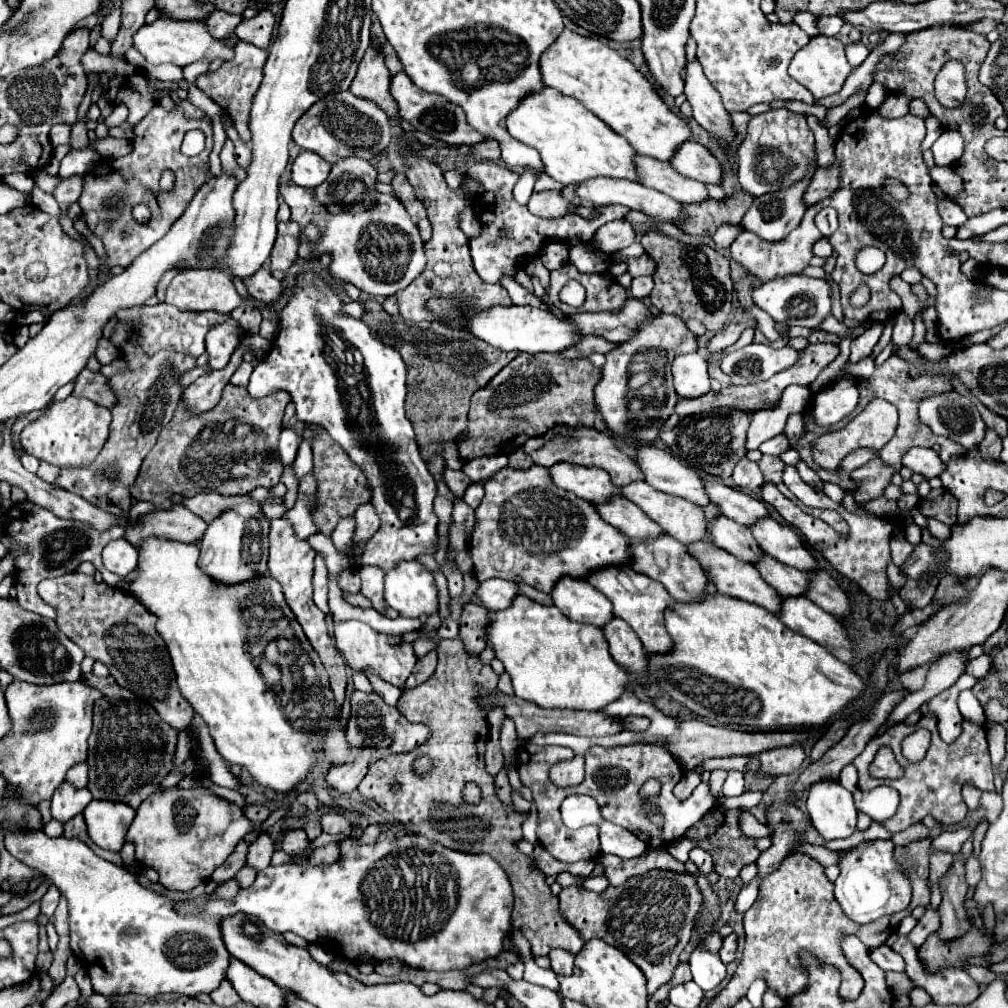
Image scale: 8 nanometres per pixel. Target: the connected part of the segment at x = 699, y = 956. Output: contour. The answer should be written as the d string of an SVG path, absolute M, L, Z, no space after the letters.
M701 945L697 949L693 949L693 953L689 957L689 967L691 967L691 973L693 973L693 981L703 991L717 989L727 975L725 965L721 963L719 955L709 951L707 947L701 947Z

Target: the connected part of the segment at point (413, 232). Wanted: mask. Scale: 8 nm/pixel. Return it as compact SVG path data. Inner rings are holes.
M287 181L279 187L279 191L291 209L291 219L297 221L301 229L305 227L305 223L313 221L321 231L321 241L315 247L315 251L309 251L309 247L305 245L305 237L301 233L299 257L309 259L311 255L319 257L323 253L331 253L333 255L333 261L331 261L333 277L345 279L365 293L389 297L405 289L425 269L427 259L425 259L425 247L419 235L419 229L409 219L405 205L395 195L379 195L377 207L367 213L331 215L325 211L321 203L313 199L311 189L303 189Z

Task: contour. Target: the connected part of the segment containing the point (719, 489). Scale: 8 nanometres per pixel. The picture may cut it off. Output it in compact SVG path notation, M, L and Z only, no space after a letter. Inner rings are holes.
M705 481L705 493L709 495L709 501L713 505L717 505L725 517L729 517L741 525L749 525L749 523L753 523L753 519L757 521L757 519L761 519L761 515L763 517L769 515L765 505L759 499L755 499L739 489L727 487L719 481Z

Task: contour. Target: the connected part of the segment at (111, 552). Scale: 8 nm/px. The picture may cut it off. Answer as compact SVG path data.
M117 539L113 543L107 543L103 549L103 563L111 573L117 573L125 577L129 571L137 567L137 549L127 543L127 539Z

